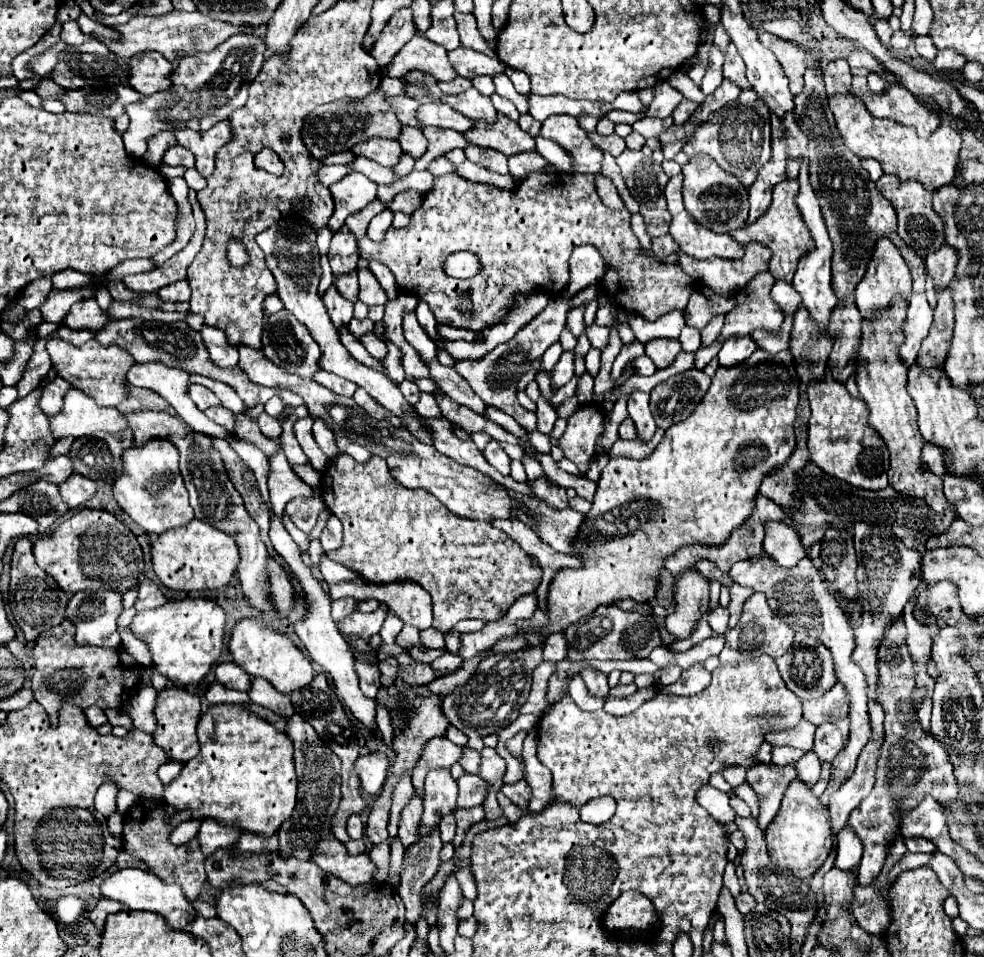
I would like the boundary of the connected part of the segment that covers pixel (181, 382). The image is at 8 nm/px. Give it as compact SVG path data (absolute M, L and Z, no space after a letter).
M149 362L149 364L135 364L135 366L129 370L127 380L129 380L131 386L147 388L147 390L153 390L153 392L157 392L159 396L163 396L163 398L175 408L177 416L179 416L191 430L201 432L201 434L207 434L207 436L213 436L213 438L221 438L221 440L227 440L227 442L233 440L233 438L239 440L239 438L233 436L231 432L225 432L225 428L213 424L213 422L193 404L193 400L191 400L189 394L187 394L187 388L189 388L189 384L191 384L191 374L189 374L189 372L181 372L179 368L169 368L169 366L165 366L165 364Z

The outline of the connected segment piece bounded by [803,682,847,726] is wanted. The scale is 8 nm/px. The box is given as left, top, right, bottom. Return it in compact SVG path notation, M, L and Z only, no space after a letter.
M839 682L823 698L803 702L803 718L815 726L823 724L827 718L841 716L847 716L847 696L845 688Z

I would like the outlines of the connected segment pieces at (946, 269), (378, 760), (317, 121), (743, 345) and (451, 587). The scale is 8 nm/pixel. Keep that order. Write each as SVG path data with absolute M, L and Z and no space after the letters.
M943 246L939 252L929 254L925 258L925 270L931 276L935 288L941 288L941 284L949 284L953 280L957 266L957 254L951 246Z
M371 752L365 756L359 756L355 762L355 770L361 780L361 788L367 794L377 794L383 788L383 782L389 772L389 758L383 752Z
M377 88L375 92L371 92L369 96L361 98L361 100L337 100L337 102L329 102L325 106L315 108L303 124L303 140L305 146L309 148L309 152L321 160L327 154L331 154L333 146L341 146L341 148L353 148L353 144L359 144L363 140L369 138L397 138L401 134L403 124L397 120L397 114L391 110L391 106L387 104L387 96L381 88Z
M731 336L729 340L723 342L717 358L721 366L731 368L745 362L755 350L757 350L757 344L751 340L751 336Z
M349 454L335 456L325 470L321 496L331 514L335 514L343 524L343 546L327 552L327 558L347 566L373 584L409 580L423 586L433 598L433 628L443 634L463 618L479 618L483 622L499 620L519 596L535 592L541 582L541 568L533 566L527 552L521 550L505 532L497 530L489 522L453 516L453 512L437 502L433 494L409 490L403 484L397 484L389 466L379 456L371 456L363 464L355 462Z

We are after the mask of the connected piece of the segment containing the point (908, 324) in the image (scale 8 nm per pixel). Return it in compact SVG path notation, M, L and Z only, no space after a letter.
M911 294L907 318L905 318L905 344L901 344L901 362L911 366L915 362L921 340L927 336L933 322L933 308L929 306L925 294Z

